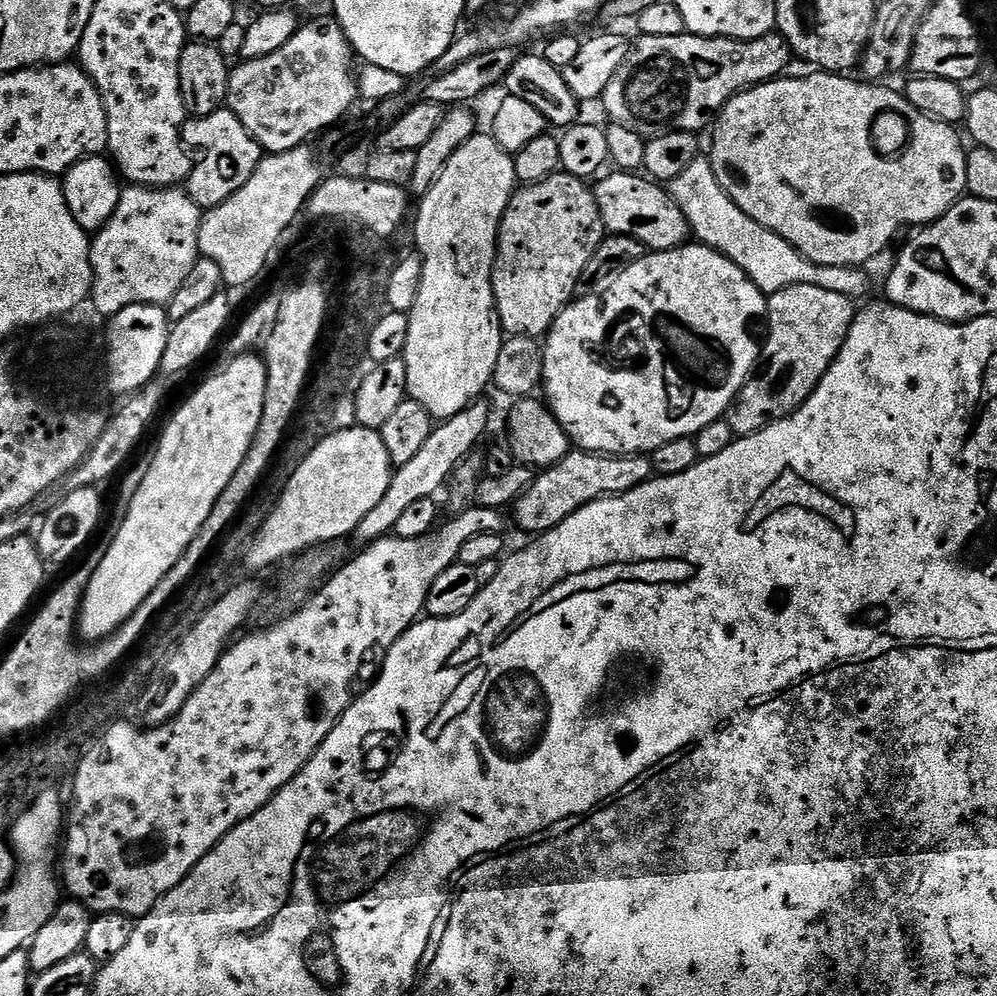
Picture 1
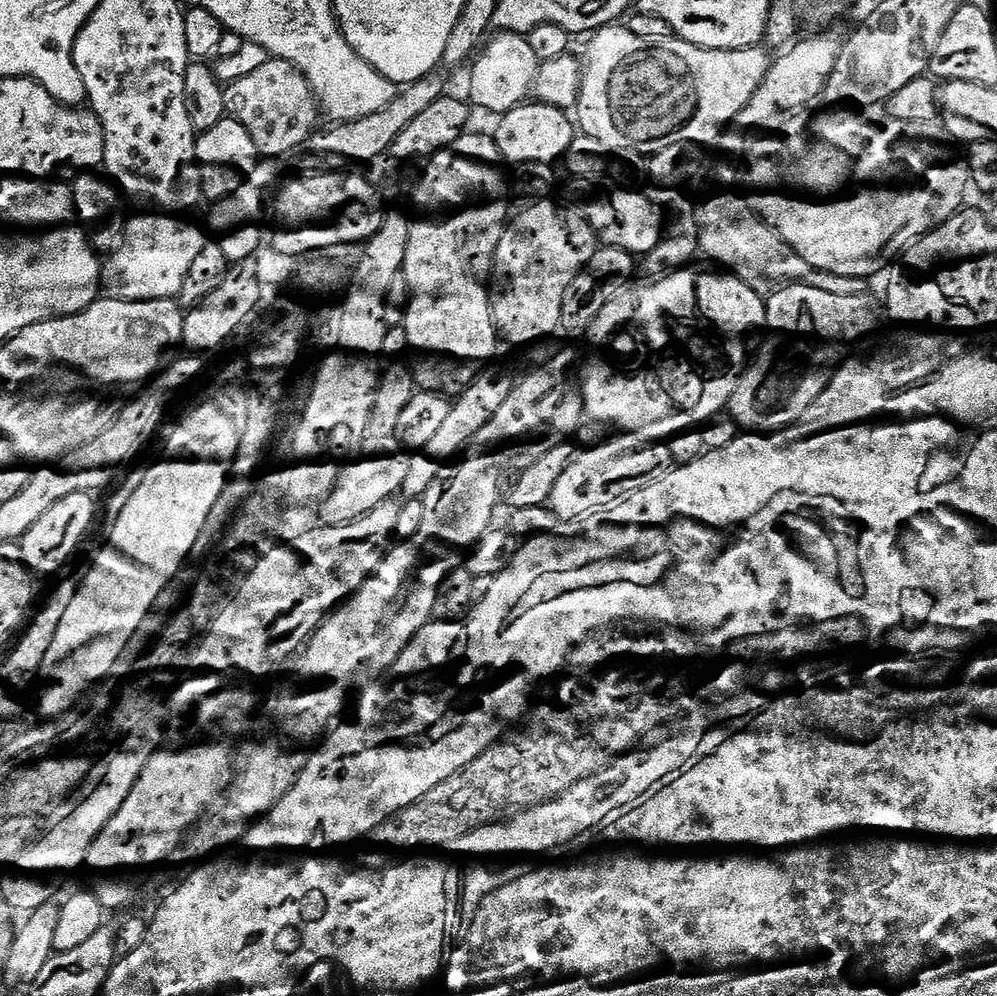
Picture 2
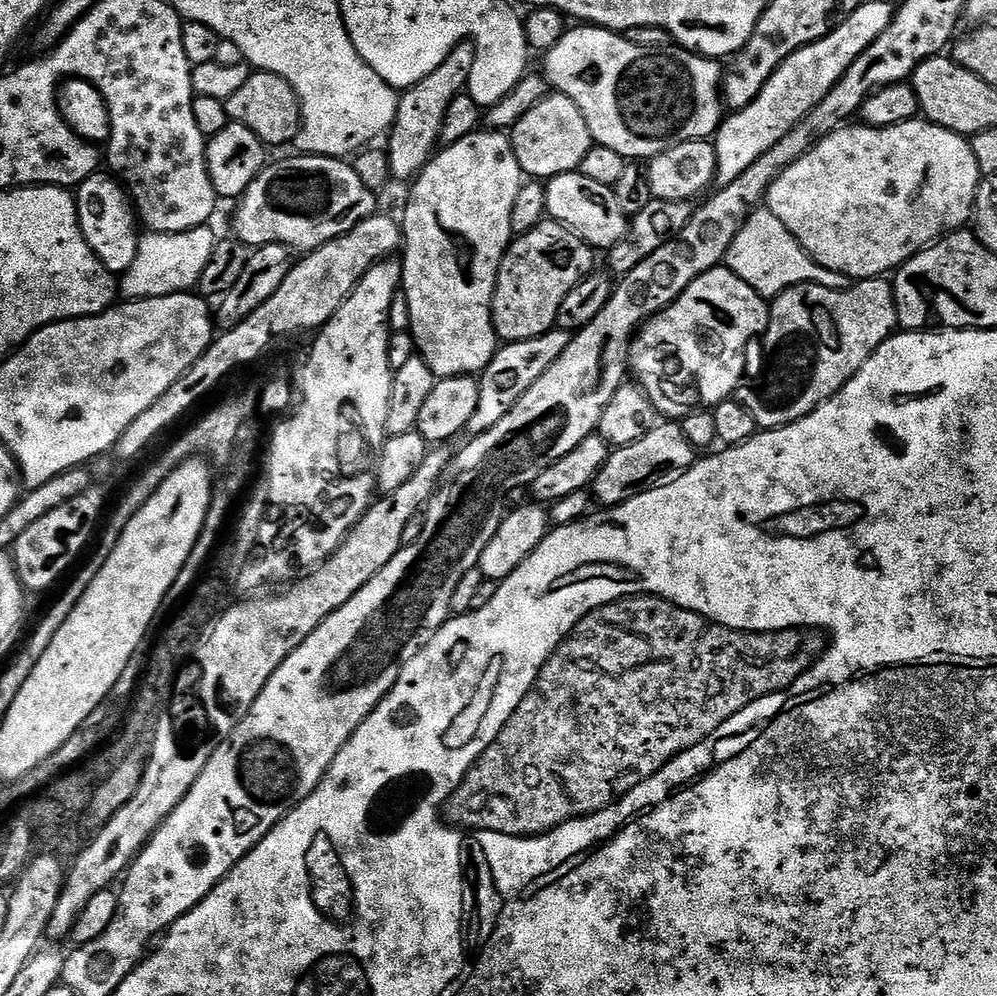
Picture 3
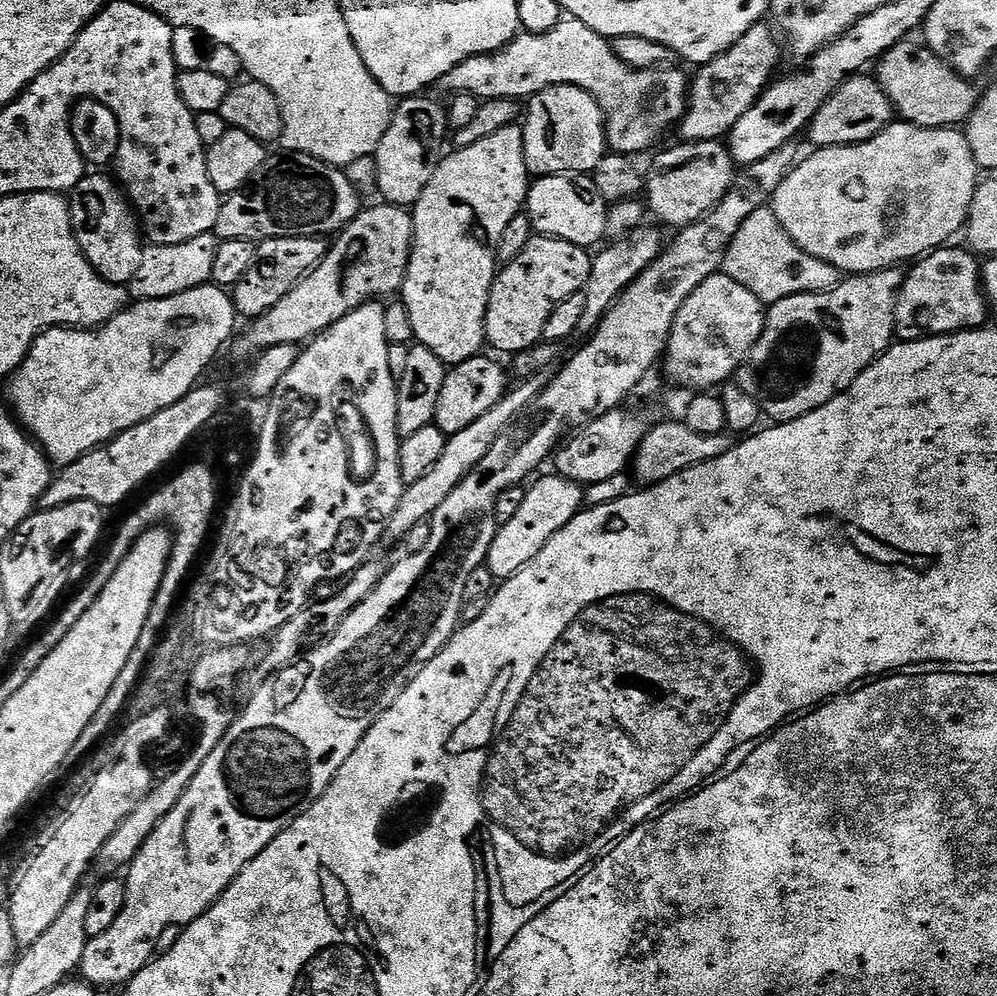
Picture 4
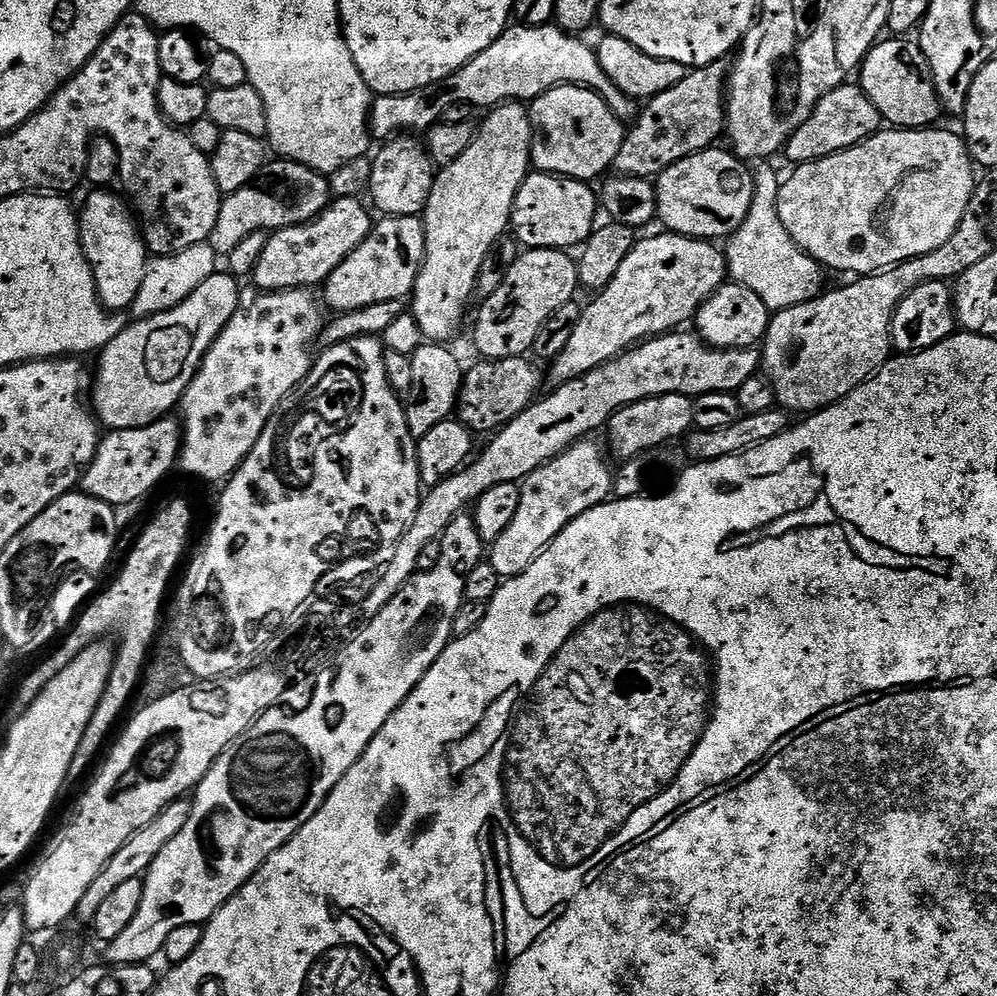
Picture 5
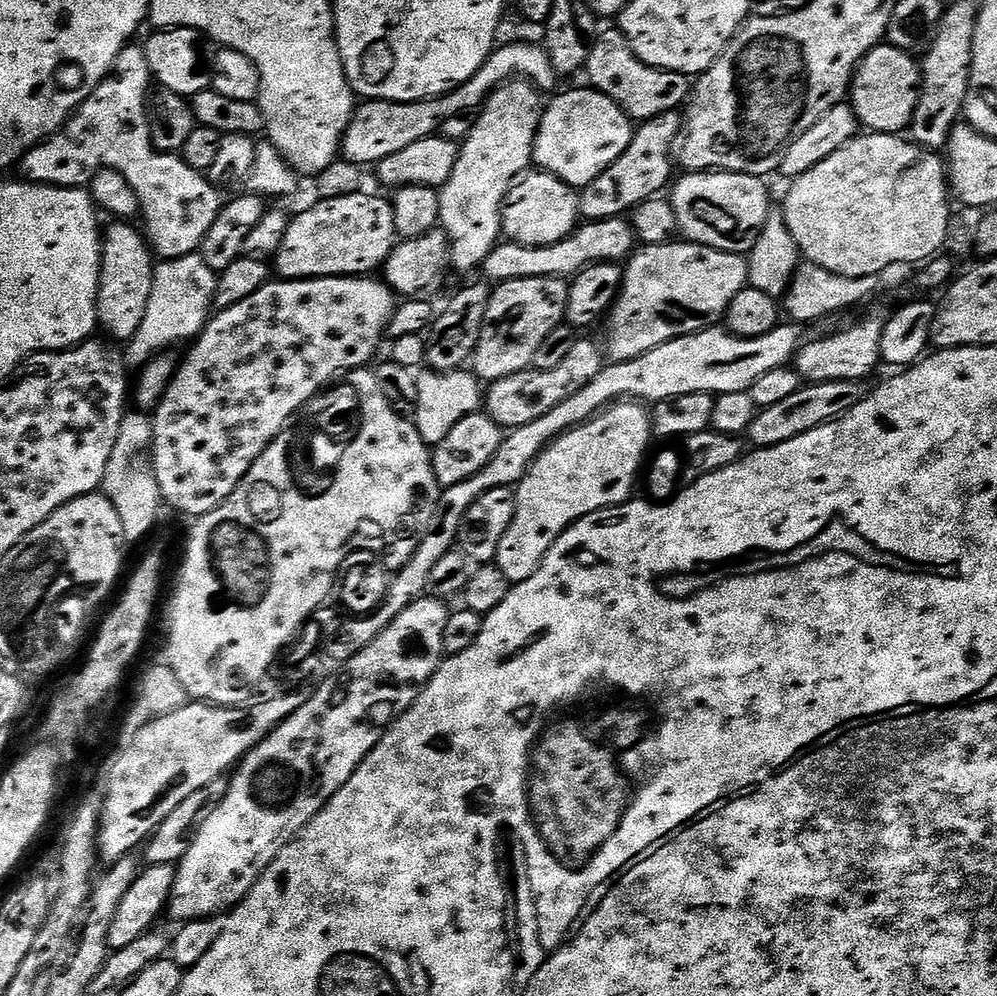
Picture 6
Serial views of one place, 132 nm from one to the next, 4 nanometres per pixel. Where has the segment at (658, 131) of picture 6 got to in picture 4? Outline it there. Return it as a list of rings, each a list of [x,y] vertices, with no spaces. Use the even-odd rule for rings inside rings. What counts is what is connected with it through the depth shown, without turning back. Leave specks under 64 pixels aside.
[[[761,22],[750,26],[750,30],[746,30],[746,34],[738,38],[738,42],[734,42],[734,46],[726,49],[721,56],[715,56],[711,62],[697,71],[700,73],[696,77],[691,77],[688,109],[678,125],[681,141],[693,144],[703,140],[723,141],[734,122],[738,122],[742,114],[746,114],[756,105],[761,92],[777,75],[776,67],[780,64],[781,41],[777,33],[772,33],[766,25],[767,23]]]

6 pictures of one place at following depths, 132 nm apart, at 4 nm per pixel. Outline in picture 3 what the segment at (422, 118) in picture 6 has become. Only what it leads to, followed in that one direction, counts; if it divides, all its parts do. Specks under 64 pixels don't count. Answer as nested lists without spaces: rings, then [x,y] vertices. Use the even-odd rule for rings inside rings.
[[[595,26],[572,27],[565,31],[564,37],[558,42],[558,46],[554,46],[550,51],[543,53],[544,69],[542,69],[542,75],[559,95],[570,97],[574,102],[574,106],[578,106],[578,110],[582,110],[582,118],[586,118],[586,126],[590,130],[595,143],[607,146],[609,150],[615,150],[616,153],[622,154],[624,159],[629,162],[648,162],[651,161],[652,157],[662,154],[675,144],[715,137],[722,119],[722,64],[719,59],[698,56],[695,52],[679,46],[666,48],[638,46],[634,42],[630,42],[627,35],[611,32],[609,28],[597,28]]]

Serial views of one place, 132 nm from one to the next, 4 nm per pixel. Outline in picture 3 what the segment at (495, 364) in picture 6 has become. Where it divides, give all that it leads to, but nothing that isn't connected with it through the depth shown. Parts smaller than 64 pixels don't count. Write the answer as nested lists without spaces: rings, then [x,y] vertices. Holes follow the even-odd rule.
[[[551,218],[541,220],[540,224],[531,228],[529,232],[519,233],[504,251],[496,279],[496,289],[492,295],[492,324],[496,328],[497,337],[504,342],[534,339],[555,329],[558,310],[566,294],[570,294],[570,290],[578,286],[583,276],[592,275],[592,256],[594,249],[585,240],[574,235],[566,225],[557,224]]]

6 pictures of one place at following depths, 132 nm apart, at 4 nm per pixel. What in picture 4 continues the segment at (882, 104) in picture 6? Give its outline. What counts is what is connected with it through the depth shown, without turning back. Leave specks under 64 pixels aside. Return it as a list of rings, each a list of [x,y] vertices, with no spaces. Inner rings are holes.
[[[905,42],[895,44],[885,56],[878,61],[878,79],[892,102],[892,107],[898,113],[901,121],[917,124],[920,128],[950,128],[960,126],[967,121],[976,109],[978,88],[975,88],[971,79],[959,76],[942,58],[938,58],[923,43]]]

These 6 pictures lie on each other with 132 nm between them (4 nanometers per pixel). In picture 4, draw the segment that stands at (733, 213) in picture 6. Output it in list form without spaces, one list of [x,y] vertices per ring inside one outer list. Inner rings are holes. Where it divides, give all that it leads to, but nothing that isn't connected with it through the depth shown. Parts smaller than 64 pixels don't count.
[[[721,141],[680,142],[677,145],[677,148],[666,149],[646,172],[646,204],[651,215],[653,212],[661,220],[661,225],[673,224],[673,229],[679,230],[715,210],[730,190],[738,168]]]

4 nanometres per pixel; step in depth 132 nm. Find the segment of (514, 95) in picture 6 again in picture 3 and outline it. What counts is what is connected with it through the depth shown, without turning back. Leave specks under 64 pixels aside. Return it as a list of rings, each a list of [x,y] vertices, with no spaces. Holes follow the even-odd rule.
[[[477,130],[466,138],[462,138],[462,142],[441,147],[411,185],[412,193],[408,196],[408,205],[404,208],[404,220],[402,219],[402,253],[404,252],[404,256],[402,255],[404,265],[402,291],[406,294],[410,306],[410,318],[412,319],[410,331],[413,340],[416,341],[416,352],[426,362],[426,366],[430,366],[430,370],[437,378],[480,374],[491,362],[492,356],[498,349],[496,328],[492,324],[492,295],[496,289],[496,279],[504,251],[514,239],[510,226],[510,213],[514,211],[514,198],[518,198],[518,190],[525,182],[526,177],[512,149],[511,139],[500,130]]]

